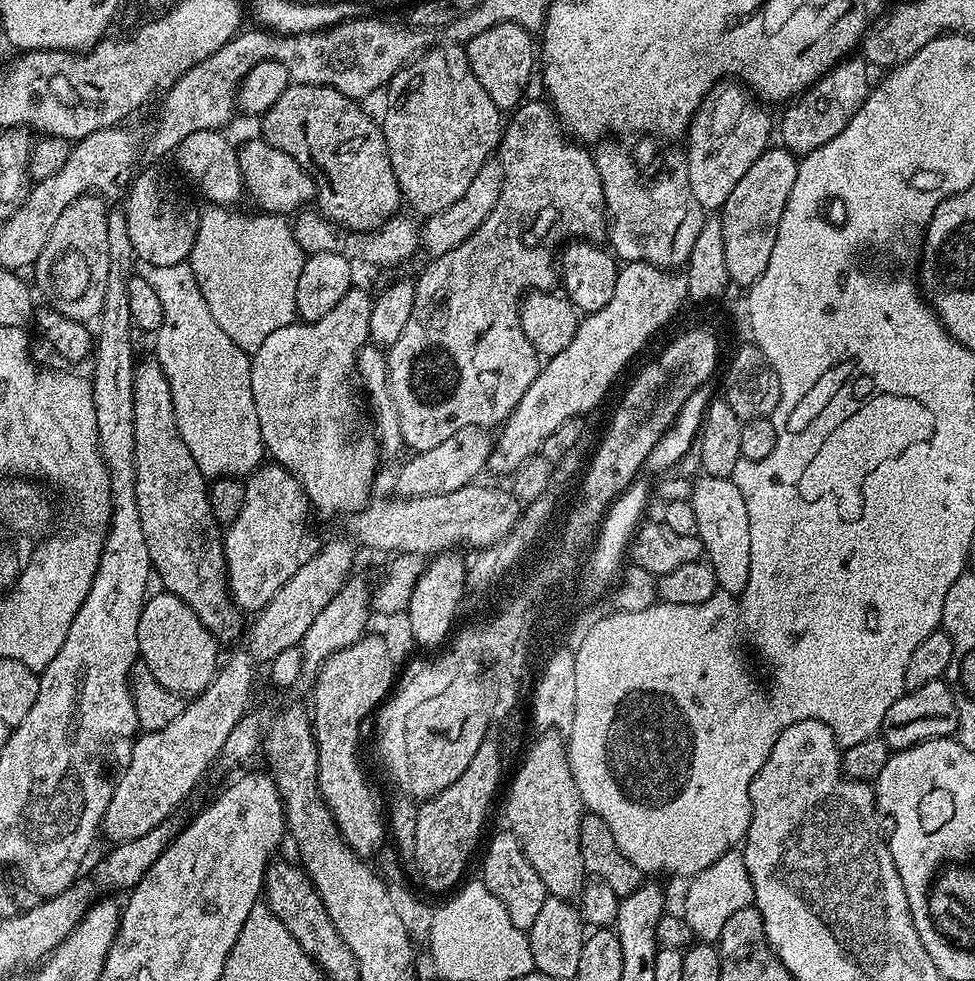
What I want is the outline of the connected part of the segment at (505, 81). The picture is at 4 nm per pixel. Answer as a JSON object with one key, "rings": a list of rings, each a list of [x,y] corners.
{"rings":[[[502,22],[498,26],[490,26],[490,30],[482,30],[482,34],[466,45],[470,70],[474,70],[474,78],[482,82],[482,90],[490,94],[490,102],[494,102],[496,108],[512,110],[525,99],[524,91],[532,76],[532,40],[533,33],[522,26]]]}

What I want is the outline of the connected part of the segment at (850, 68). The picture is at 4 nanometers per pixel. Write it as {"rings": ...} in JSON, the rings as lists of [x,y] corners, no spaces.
{"rings":[[[856,54],[841,60],[816,84],[801,92],[795,102],[789,103],[783,109],[784,117],[778,120],[778,136],[784,139],[781,140],[783,147],[799,158],[818,150],[818,146],[826,146],[826,142],[838,138],[838,134],[846,130],[850,118],[854,118],[854,114],[858,114],[866,102],[870,91],[868,72],[870,73],[868,61],[863,55]]]}

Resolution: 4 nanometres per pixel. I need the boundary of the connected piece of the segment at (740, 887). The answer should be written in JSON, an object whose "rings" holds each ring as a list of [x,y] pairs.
{"rings":[[[733,850],[722,854],[706,870],[697,872],[687,881],[688,893],[684,896],[682,917],[689,924],[696,938],[704,942],[719,941],[722,926],[738,910],[749,907],[753,903],[752,879],[744,865],[744,857],[739,851]]]}

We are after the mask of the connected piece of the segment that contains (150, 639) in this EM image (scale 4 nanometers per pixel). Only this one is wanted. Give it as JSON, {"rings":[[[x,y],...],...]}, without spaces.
{"rings":[[[167,590],[149,595],[144,601],[144,609],[138,622],[139,659],[146,662],[157,682],[166,690],[181,694],[199,694],[208,687],[218,671],[216,647],[218,641],[206,626],[190,610],[185,600],[180,600]]]}

